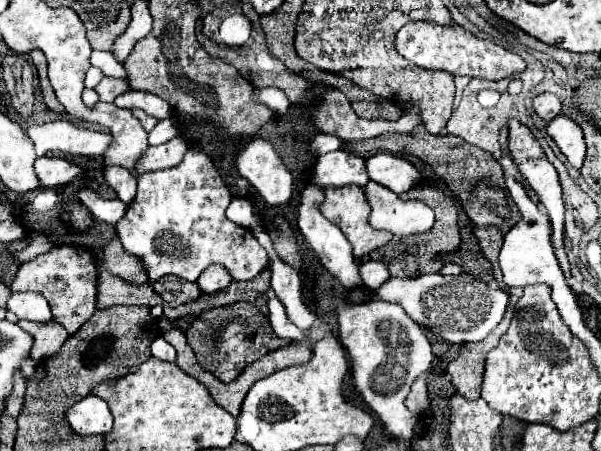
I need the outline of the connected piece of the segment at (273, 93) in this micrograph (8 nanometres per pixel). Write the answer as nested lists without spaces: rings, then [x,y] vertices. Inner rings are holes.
[[[260,87],[260,89],[254,89],[254,101],[266,105],[276,115],[284,115],[290,109],[290,99],[278,87]]]

